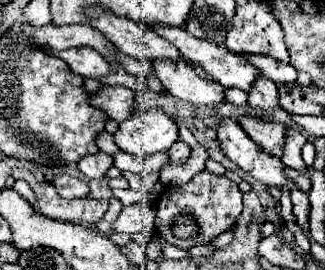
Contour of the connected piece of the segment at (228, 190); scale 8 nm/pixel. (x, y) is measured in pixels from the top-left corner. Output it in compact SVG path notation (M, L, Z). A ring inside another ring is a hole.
M202 171L198 175L194 175L186 185L182 187L164 187L158 201L156 201L156 231L160 233L160 237L164 241L168 241L170 245L176 245L180 249L188 249L192 245L206 245L210 243L216 235L232 229L232 225L236 223L238 215L242 211L242 193L238 189L238 185L234 185L232 181L228 181L226 177L218 177L212 175L208 171ZM180 213L190 213L198 225L198 233L190 239L180 239L172 233L172 223Z

